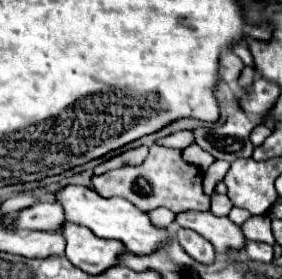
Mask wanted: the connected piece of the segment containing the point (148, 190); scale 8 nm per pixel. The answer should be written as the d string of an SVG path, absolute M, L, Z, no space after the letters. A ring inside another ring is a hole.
M152 145L146 161L136 167L122 167L94 177L94 189L102 197L124 197L142 211L152 211L156 207L168 207L174 213L182 211L210 211L210 195L202 191L204 171L182 159L180 149L170 149L164 145Z

